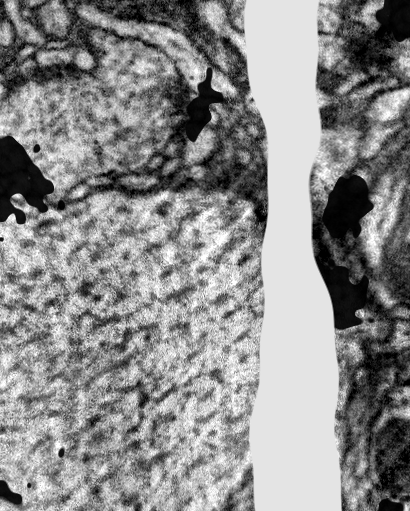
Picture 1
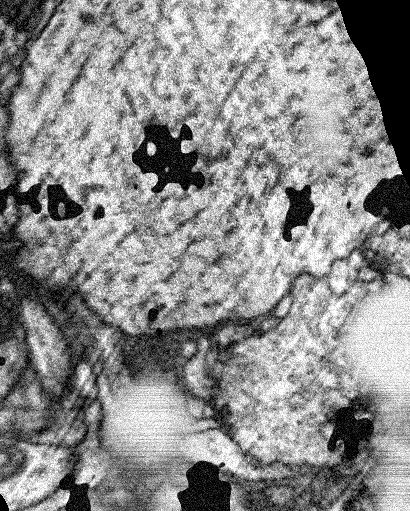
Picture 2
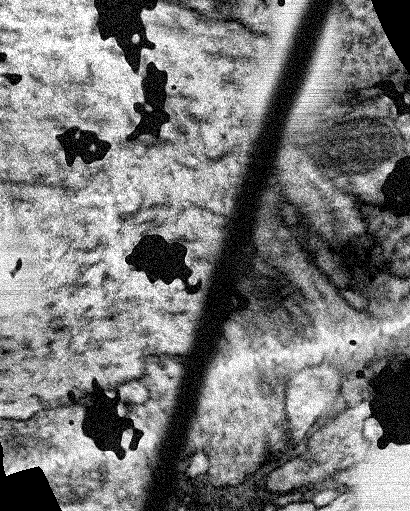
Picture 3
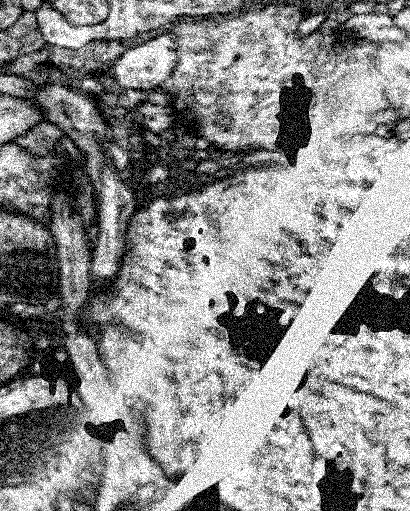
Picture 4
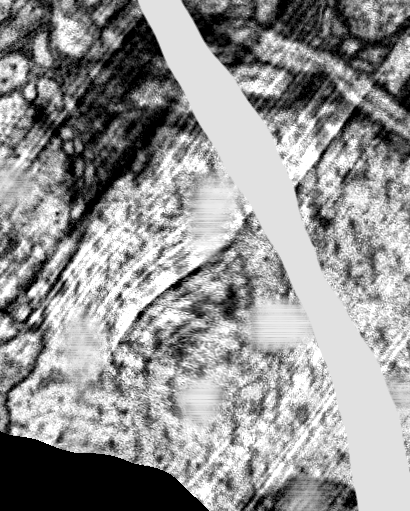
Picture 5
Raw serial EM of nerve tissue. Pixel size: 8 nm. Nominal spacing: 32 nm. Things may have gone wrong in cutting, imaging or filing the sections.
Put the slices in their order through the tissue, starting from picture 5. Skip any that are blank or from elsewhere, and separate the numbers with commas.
5, 4, 3, 2, 1

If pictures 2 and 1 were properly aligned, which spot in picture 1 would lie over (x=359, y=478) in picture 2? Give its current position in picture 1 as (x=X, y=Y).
(x=65, y=7)

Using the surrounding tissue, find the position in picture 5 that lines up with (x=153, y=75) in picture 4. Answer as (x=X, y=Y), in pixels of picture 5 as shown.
(x=8, y=87)

